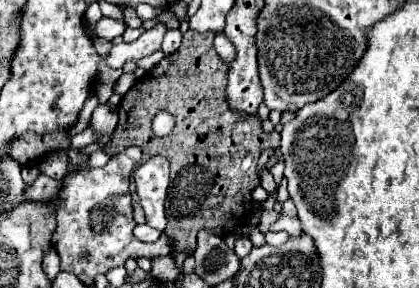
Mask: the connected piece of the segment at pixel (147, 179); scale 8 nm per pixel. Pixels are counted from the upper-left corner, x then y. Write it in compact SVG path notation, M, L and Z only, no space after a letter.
M154 156L142 162L134 172L136 192L146 214L146 224L164 232L166 226L166 192L170 184L170 162L164 156Z

